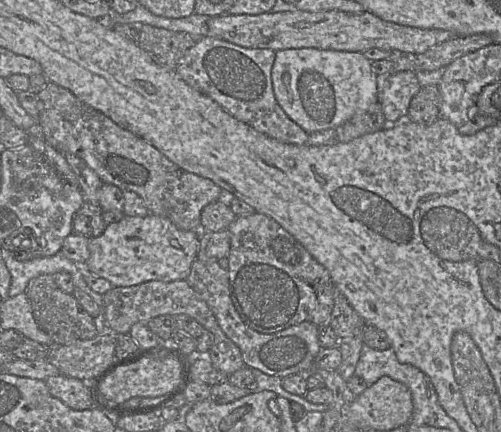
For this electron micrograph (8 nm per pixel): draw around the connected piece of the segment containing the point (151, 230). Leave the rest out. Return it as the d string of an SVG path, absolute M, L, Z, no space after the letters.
M148 214L147 216L126 216L118 222L106 226L104 232L89 239L89 258L84 269L108 280L113 287L128 287L147 281L186 280L199 249L199 231L184 231L177 228L169 219Z

